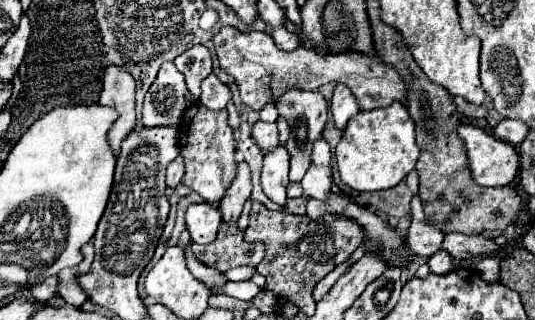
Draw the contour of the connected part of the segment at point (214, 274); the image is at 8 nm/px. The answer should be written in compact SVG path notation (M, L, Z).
M190 244L184 246L184 256L186 256L186 266L188 266L188 270L192 272L192 276L194 276L196 280L200 280L206 288L210 288L210 290L220 290L220 288L226 286L228 278L226 278L220 270L208 268L208 266L204 266L202 262L198 262L196 256L192 254Z

